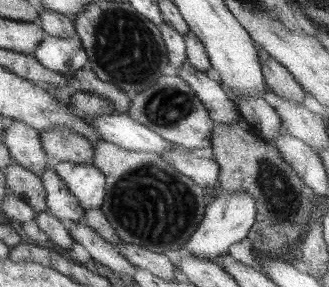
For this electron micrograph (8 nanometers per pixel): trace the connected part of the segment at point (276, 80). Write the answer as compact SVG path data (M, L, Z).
M257 46L262 74L267 87L271 87L277 95L296 103L303 103L305 89L295 80L293 74L269 55L263 47Z

